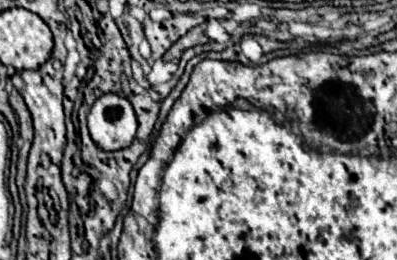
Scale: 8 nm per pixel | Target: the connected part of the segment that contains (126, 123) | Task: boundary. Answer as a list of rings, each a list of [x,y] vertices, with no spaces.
[[[107,93],[93,103],[87,123],[91,139],[103,151],[129,147],[137,131],[137,117],[131,103],[115,93]]]

